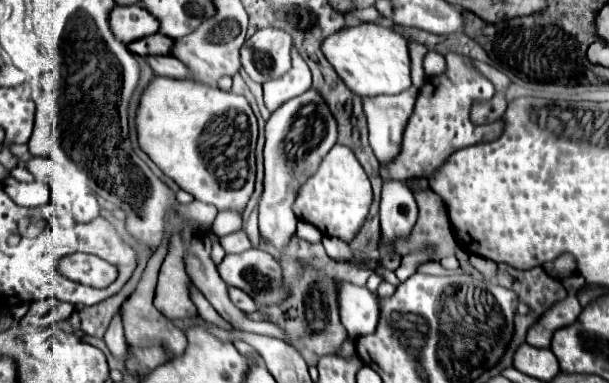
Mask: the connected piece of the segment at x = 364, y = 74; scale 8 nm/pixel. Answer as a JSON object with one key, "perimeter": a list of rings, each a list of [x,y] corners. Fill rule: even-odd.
{"perimeter":[[[378,23],[346,27],[324,39],[322,51],[326,59],[334,65],[342,81],[346,81],[346,85],[360,97],[398,95],[412,87],[408,41],[400,37],[394,29],[388,29]]]}

